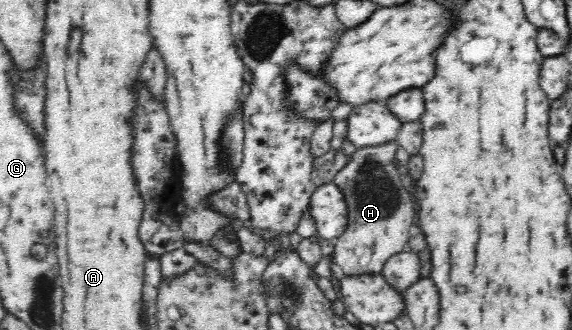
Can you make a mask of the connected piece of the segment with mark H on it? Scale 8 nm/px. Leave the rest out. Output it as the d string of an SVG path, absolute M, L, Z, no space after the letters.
M389 139L380 145L361 147L348 156L345 166L333 177L333 183L341 189L348 206L347 228L341 236L332 240L335 249L333 262L341 267L345 275L380 273L389 258L408 250L407 240L409 240L409 228L415 220L415 206L399 178L398 161L395 158L397 148L399 144L395 139Z

